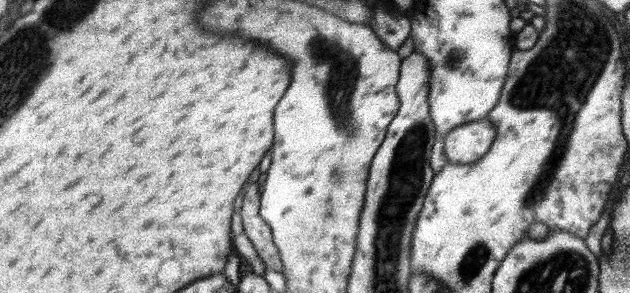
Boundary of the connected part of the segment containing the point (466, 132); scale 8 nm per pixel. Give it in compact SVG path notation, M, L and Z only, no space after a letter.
M487 118L461 124L445 136L445 156L449 163L471 164L487 154L495 136L495 127Z

